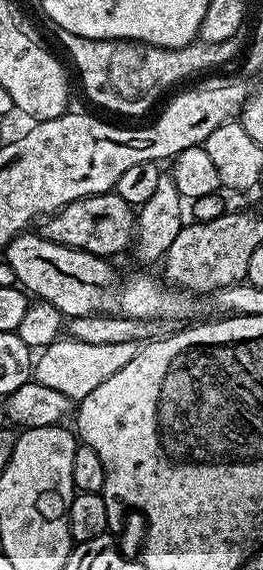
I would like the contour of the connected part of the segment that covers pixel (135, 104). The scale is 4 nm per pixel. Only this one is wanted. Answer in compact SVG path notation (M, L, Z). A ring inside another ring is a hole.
M58 29L56 35L70 56L69 64L72 69L74 64L74 69L82 80L83 91L100 108L107 109L110 113L127 113L130 117L138 117L141 113L148 112L154 104L157 106L158 96L166 92L169 94L175 87L186 83L181 81L186 81L189 77L198 79L211 71L221 70L218 69L221 65L228 64L244 49L241 36L224 39L222 43L204 43L195 39L184 47L165 49L145 45L142 41L105 41L91 37L77 37L67 29Z

